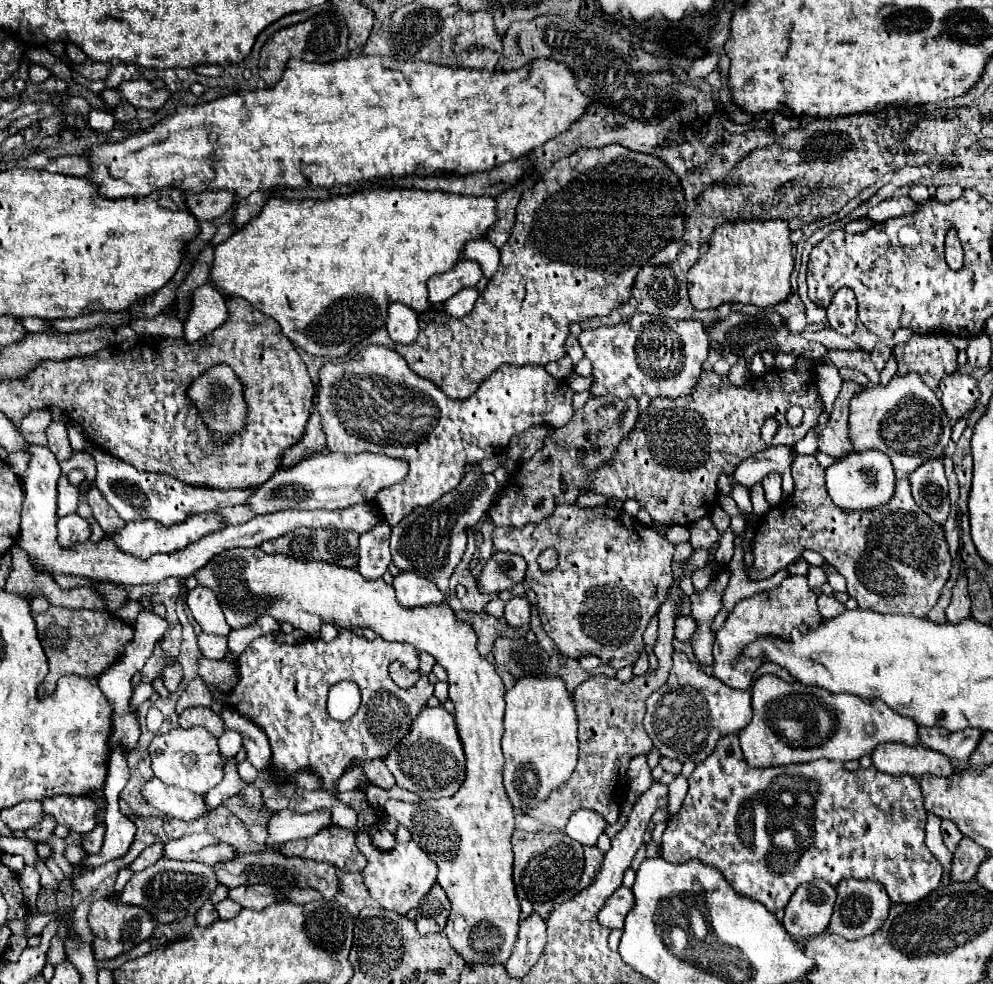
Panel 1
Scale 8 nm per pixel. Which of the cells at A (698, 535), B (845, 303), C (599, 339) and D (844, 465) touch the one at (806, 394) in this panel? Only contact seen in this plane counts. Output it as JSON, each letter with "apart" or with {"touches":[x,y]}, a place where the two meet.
{"A":{"touches":[698,519]},"B":"apart","C":{"touches":[683,395]},"D":"apart"}

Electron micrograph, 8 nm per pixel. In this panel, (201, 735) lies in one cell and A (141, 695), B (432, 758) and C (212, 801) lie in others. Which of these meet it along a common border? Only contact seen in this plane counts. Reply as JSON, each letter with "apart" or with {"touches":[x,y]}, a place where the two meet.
{"A":"apart","B":"apart","C":{"touches":[222,778]}}

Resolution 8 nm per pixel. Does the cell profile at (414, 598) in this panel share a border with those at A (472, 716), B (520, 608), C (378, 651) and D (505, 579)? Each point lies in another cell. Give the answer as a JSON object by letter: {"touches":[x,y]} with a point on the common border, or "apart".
{"A":{"touches":[411,607]},"B":"apart","C":"apart","D":"apart"}

